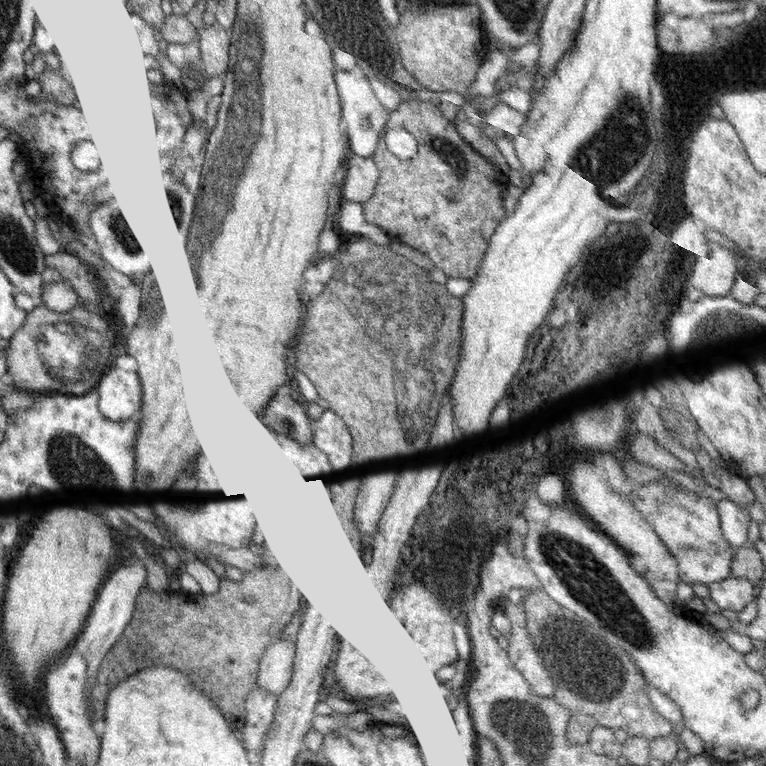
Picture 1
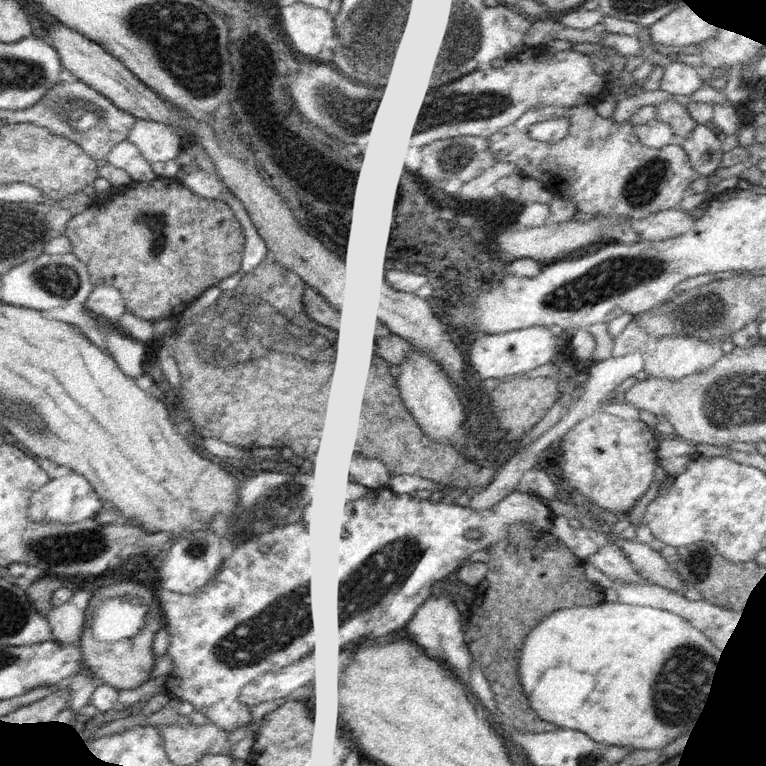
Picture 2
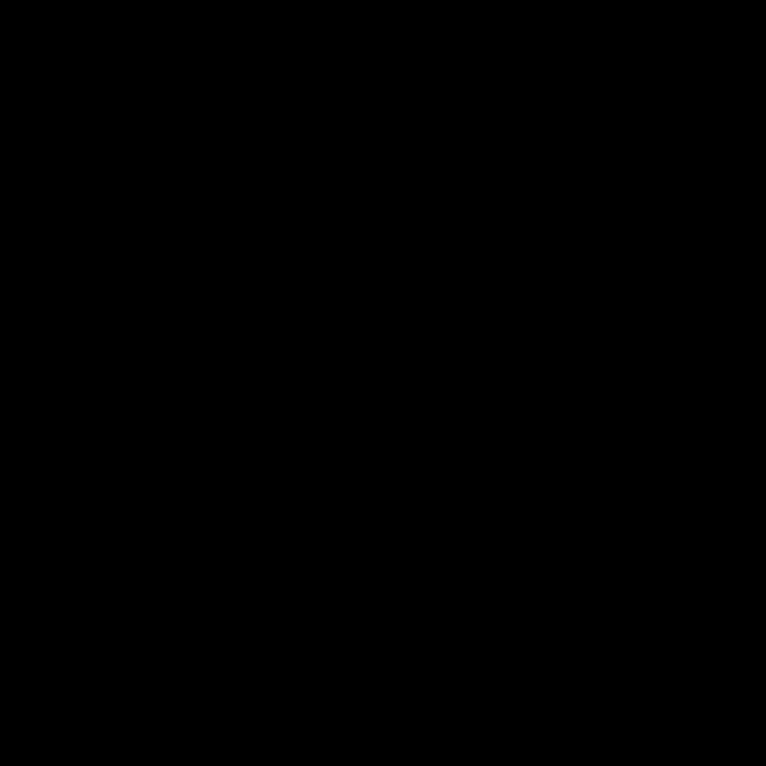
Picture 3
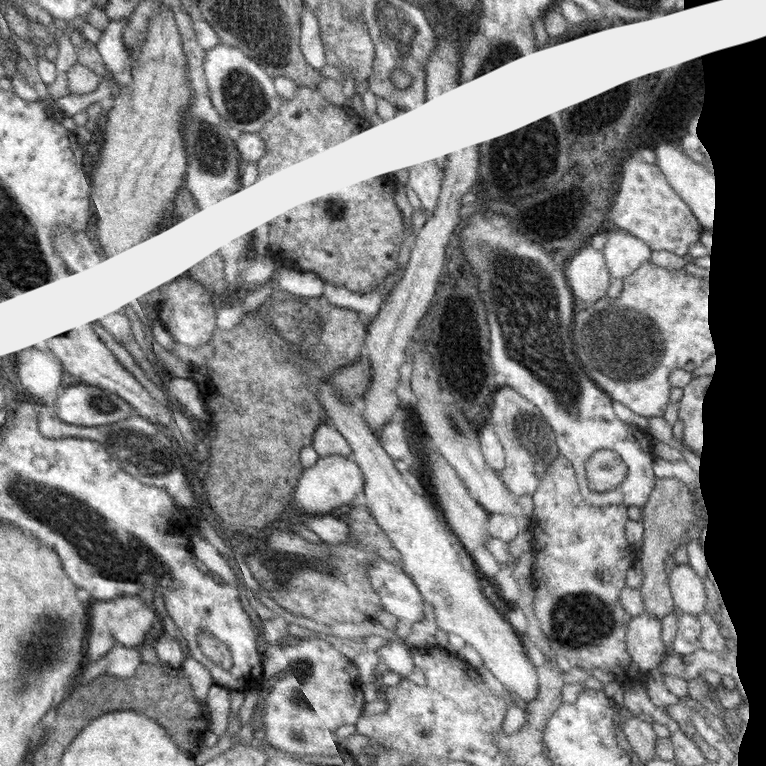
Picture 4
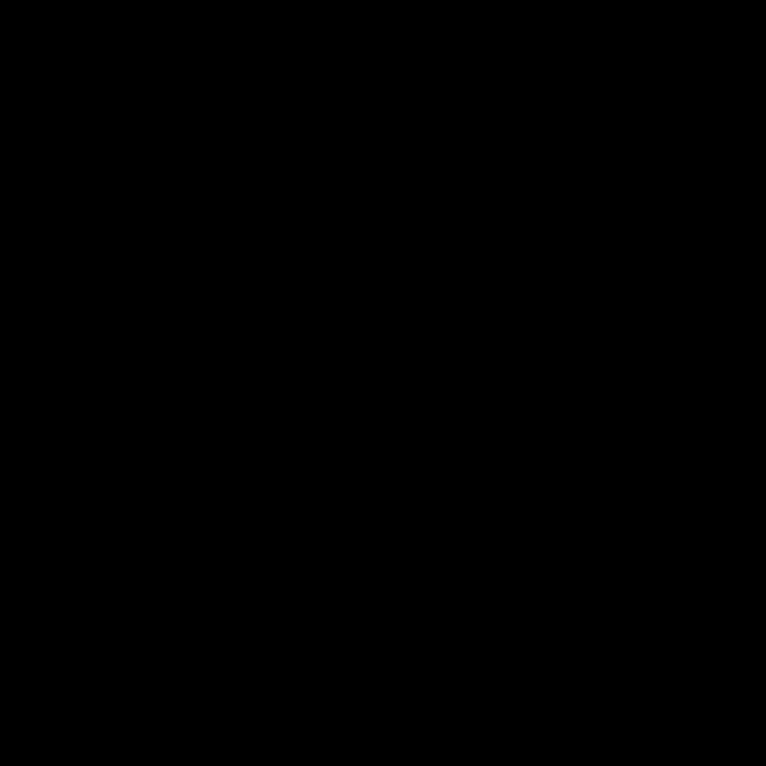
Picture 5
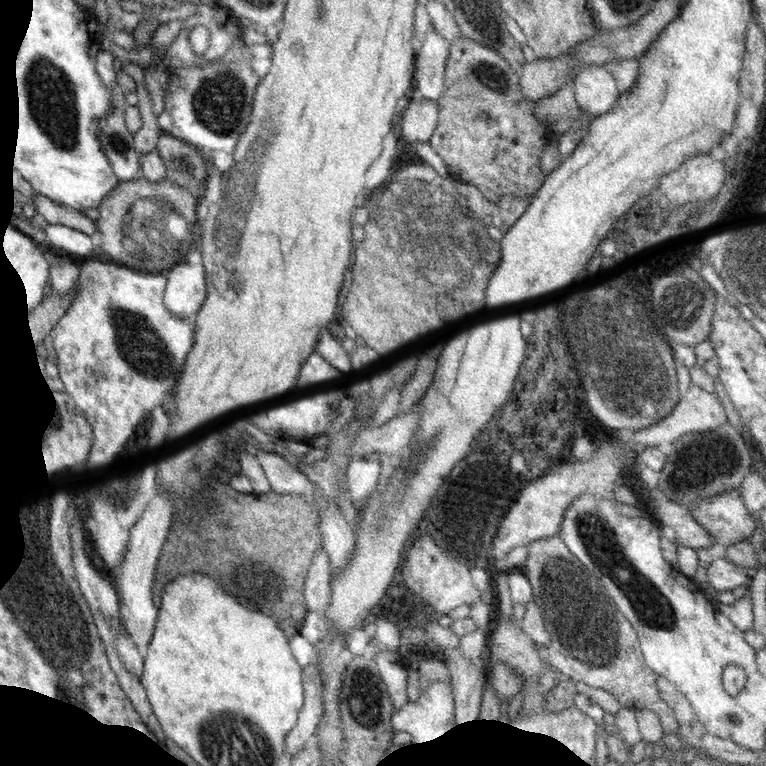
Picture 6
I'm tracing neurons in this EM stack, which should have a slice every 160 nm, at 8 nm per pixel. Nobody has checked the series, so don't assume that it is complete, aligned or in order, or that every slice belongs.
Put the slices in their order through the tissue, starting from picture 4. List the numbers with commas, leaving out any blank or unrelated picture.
4, 2, 1, 6

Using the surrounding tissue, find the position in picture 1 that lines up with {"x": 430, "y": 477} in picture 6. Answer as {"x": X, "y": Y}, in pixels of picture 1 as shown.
{"x": 409, "y": 538}

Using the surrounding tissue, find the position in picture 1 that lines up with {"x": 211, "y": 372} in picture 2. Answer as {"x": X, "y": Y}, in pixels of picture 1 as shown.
{"x": 354, "y": 303}

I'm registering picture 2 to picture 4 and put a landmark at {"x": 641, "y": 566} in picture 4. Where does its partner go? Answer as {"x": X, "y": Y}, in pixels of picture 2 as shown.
{"x": 644, "y": 109}

